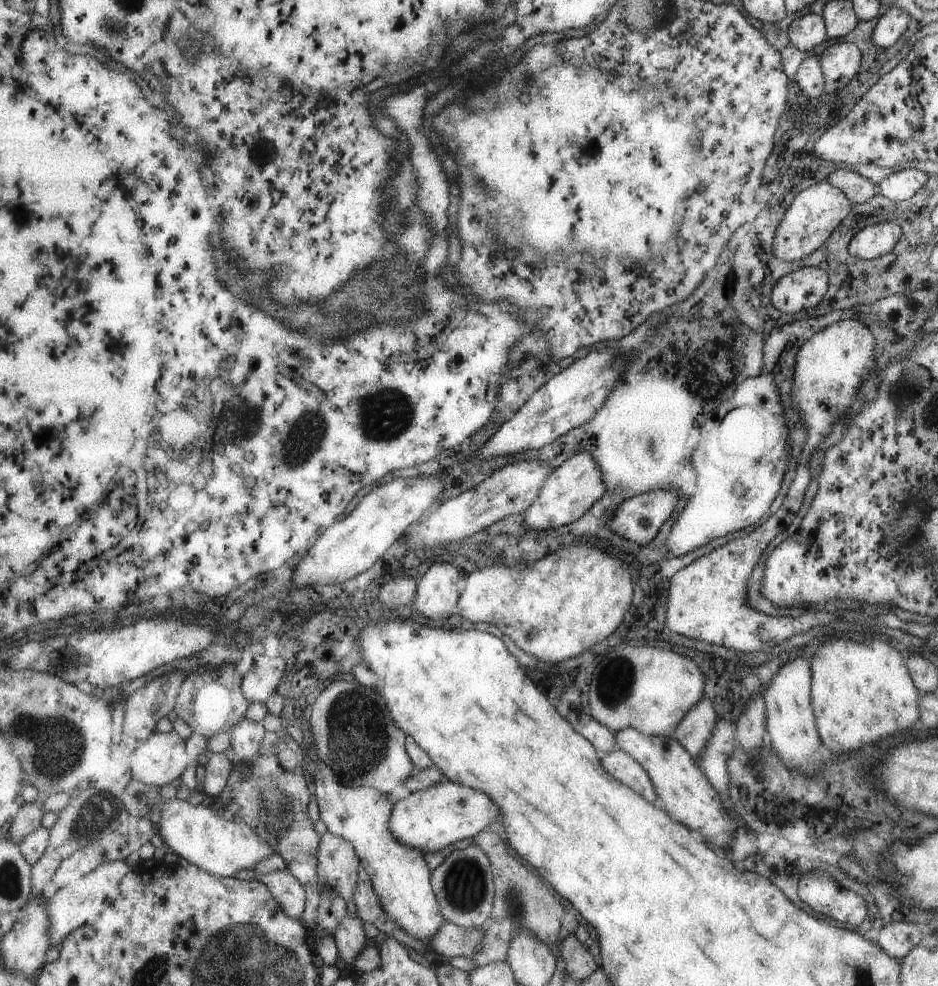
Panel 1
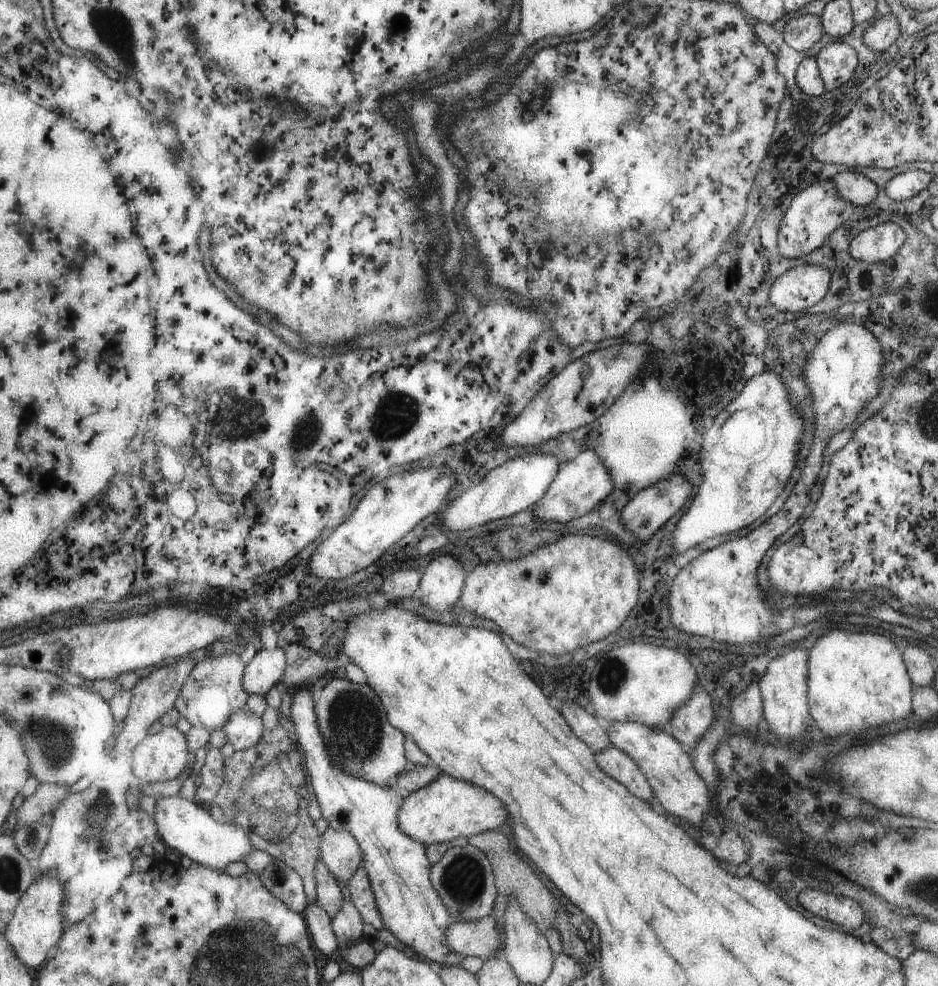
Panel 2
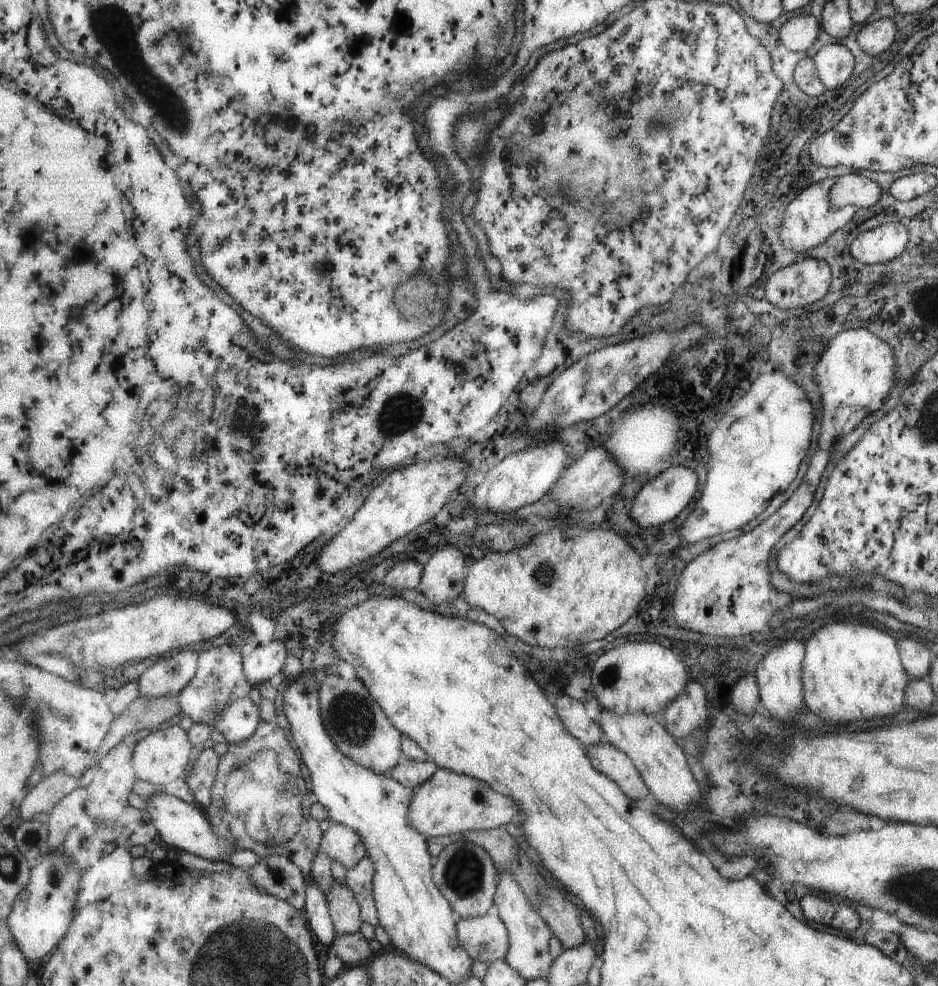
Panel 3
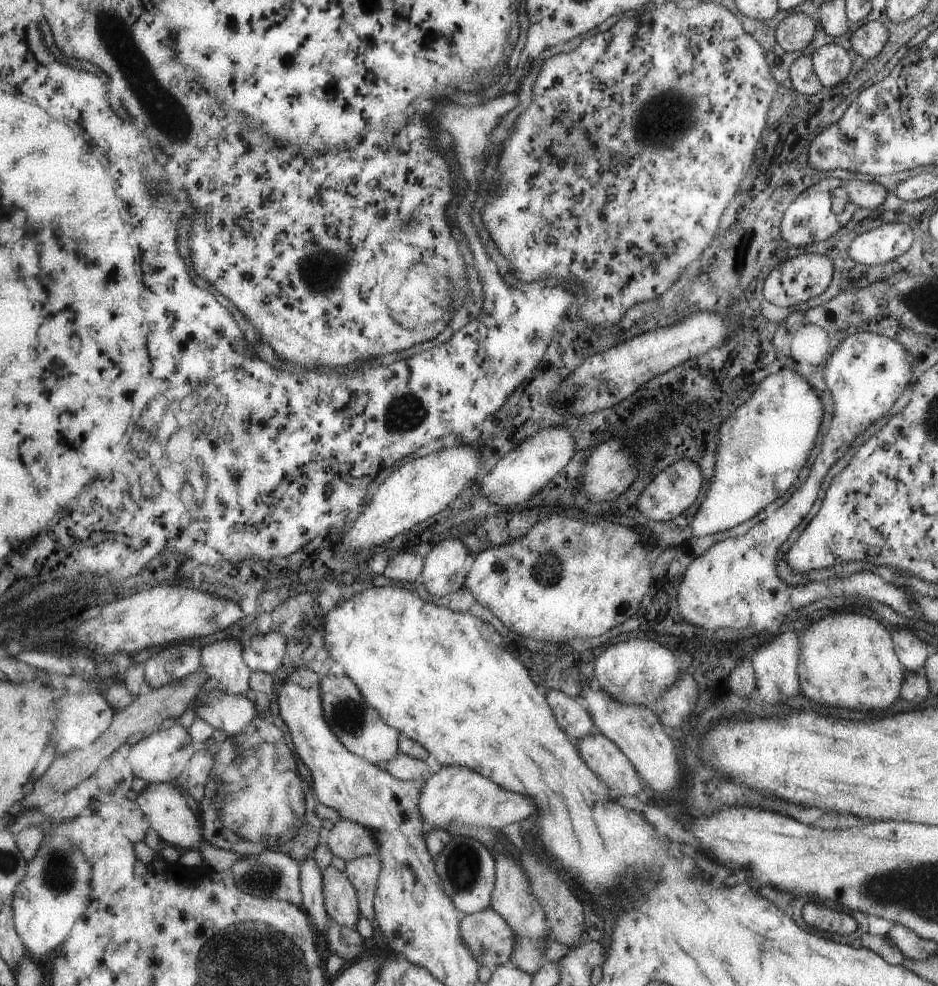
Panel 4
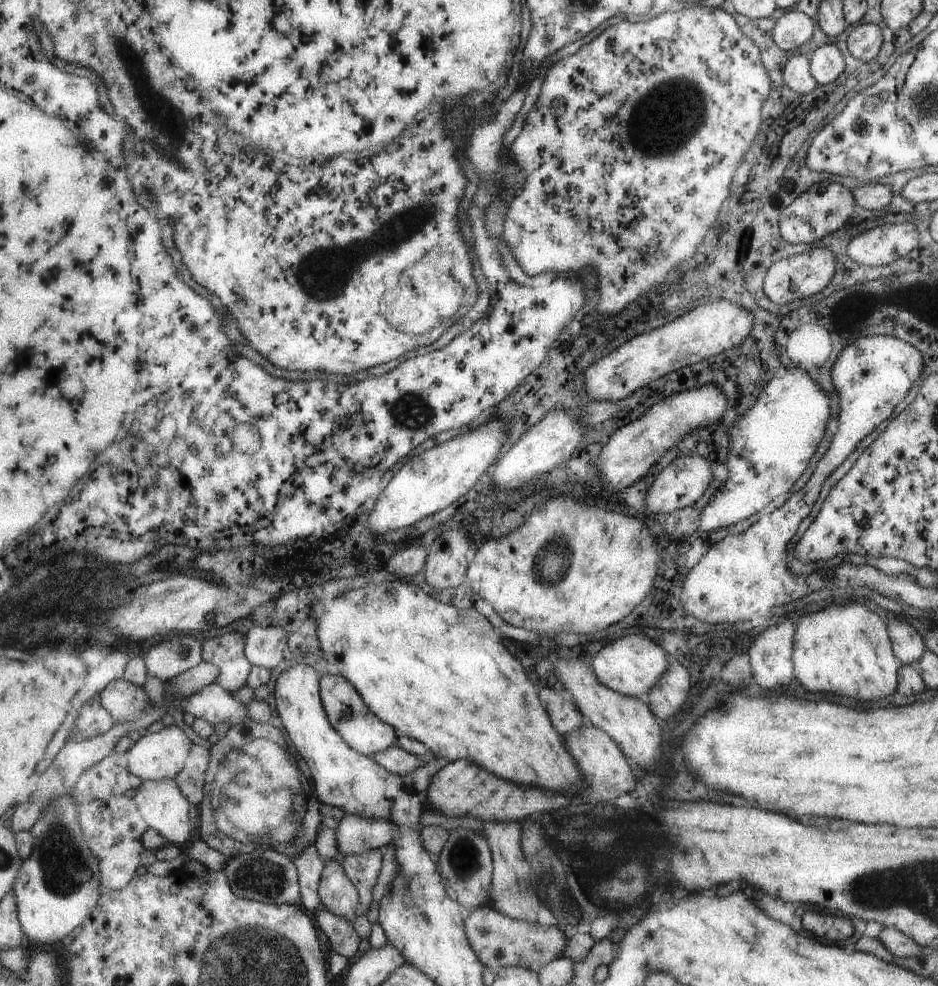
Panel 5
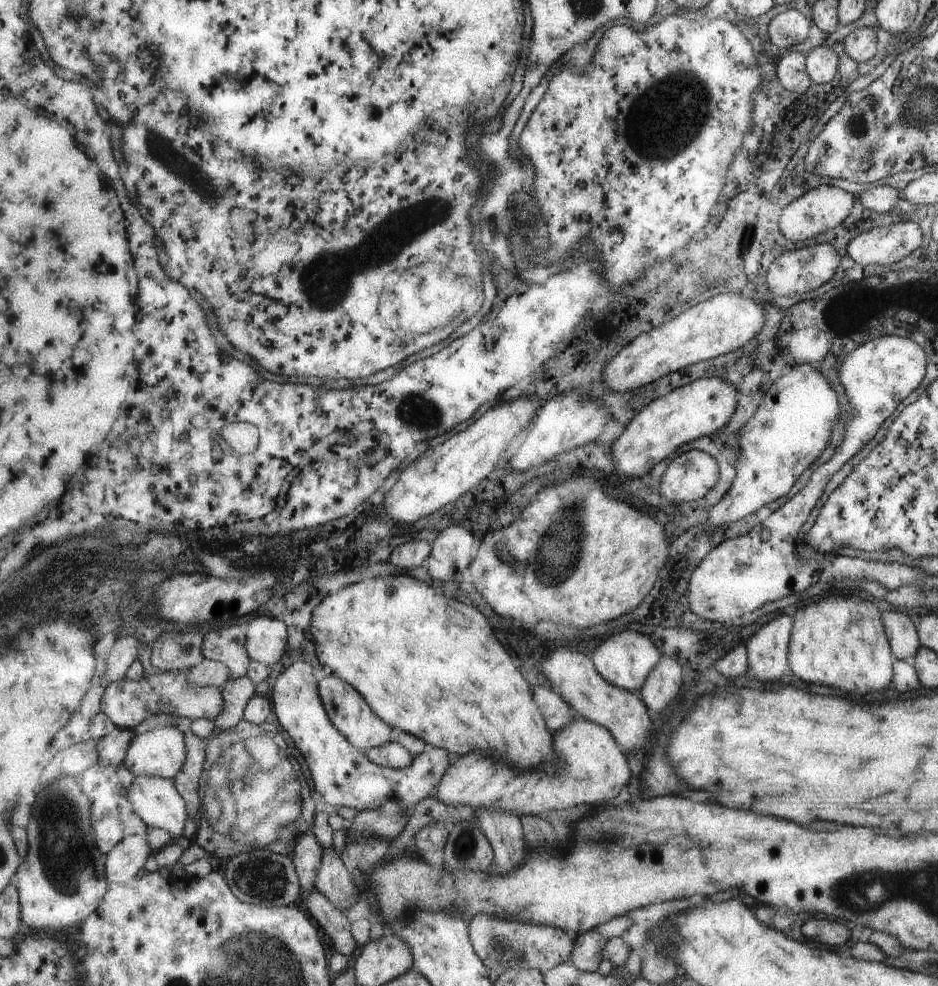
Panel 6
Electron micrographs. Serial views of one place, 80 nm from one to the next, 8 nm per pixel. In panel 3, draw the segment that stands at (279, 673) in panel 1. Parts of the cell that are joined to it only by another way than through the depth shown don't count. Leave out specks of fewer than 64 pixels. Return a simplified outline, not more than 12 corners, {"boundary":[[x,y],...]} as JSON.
{"boundary":[[285,642],[257,644],[244,657],[254,688],[286,666]]}

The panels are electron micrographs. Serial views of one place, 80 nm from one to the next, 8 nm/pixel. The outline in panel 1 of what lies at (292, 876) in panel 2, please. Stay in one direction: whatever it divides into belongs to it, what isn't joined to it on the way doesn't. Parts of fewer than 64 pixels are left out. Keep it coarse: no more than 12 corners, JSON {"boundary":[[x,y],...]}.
{"boundary":[[290,870],[256,877],[291,918],[303,917],[308,897]]}

